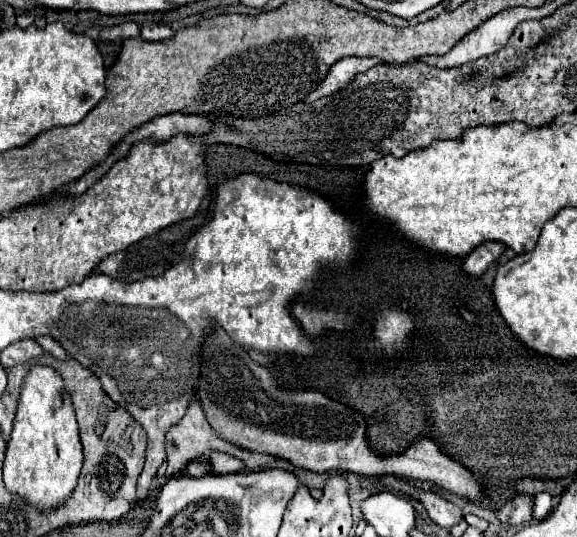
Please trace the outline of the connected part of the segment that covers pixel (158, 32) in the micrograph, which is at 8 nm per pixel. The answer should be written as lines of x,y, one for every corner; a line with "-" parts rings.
145,24
141,26
141,40
147,42
161,42
161,40
169,40
173,36
169,26
163,24

